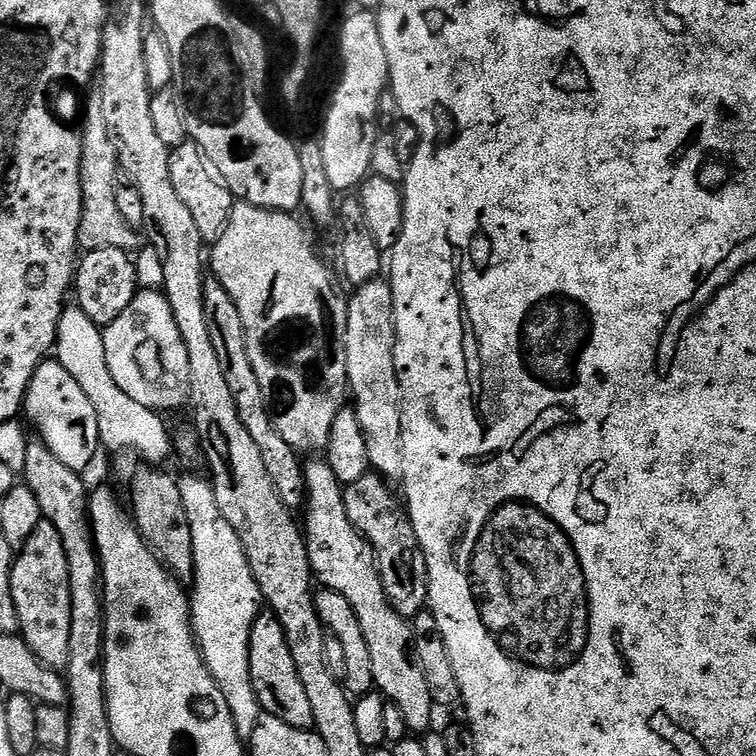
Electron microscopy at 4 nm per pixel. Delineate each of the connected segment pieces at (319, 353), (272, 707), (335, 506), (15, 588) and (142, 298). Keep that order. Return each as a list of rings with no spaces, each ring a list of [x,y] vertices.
[[[243,202],[233,203],[232,213],[222,230],[222,234],[211,245],[210,272],[215,280],[222,282],[222,286],[226,286],[226,294],[230,294],[230,298],[242,318],[242,326],[246,332],[246,354],[250,366],[254,370],[254,378],[258,378],[258,386],[262,386],[262,394],[266,398],[266,406],[274,430],[278,430],[278,434],[282,434],[284,441],[298,454],[305,454],[304,452],[312,452],[308,454],[324,454],[328,450],[330,430],[334,426],[334,418],[338,418],[338,414],[344,409],[350,396],[348,371],[346,370],[346,346],[344,345],[348,301],[343,295],[340,297],[340,292],[336,289],[337,277],[334,272],[334,277],[332,277],[331,270],[320,261],[320,256],[316,253],[316,248],[312,245],[307,230],[295,220],[296,218],[290,212],[276,212],[272,208],[259,208],[253,204]]]
[[[261,611],[259,618],[254,622],[250,630],[248,653],[250,654],[250,678],[261,709],[267,715],[282,718],[286,726],[311,729],[313,722],[310,698],[306,698],[302,678],[298,678],[298,670],[294,666],[294,658],[290,658],[290,646],[286,646],[286,634],[278,618],[271,612]]]
[[[312,458],[304,464],[304,491],[306,493],[306,507],[302,515],[302,531],[304,542],[308,546],[308,557],[312,567],[312,575],[317,581],[321,580],[324,588],[334,590],[354,606],[354,614],[358,614],[358,626],[362,626],[362,634],[366,637],[366,646],[370,646],[370,663],[374,670],[374,688],[384,697],[387,703],[398,706],[399,713],[406,722],[409,733],[424,734],[433,727],[432,712],[434,705],[430,698],[430,690],[426,690],[426,678],[416,662],[412,647],[412,625],[405,617],[400,616],[390,606],[384,593],[380,571],[376,565],[374,550],[366,542],[359,530],[346,518],[344,505],[344,488],[334,478],[334,470],[323,459]]]
[[[41,519],[34,534],[19,545],[12,562],[12,593],[18,610],[19,635],[47,668],[64,670],[70,658],[70,569],[62,537],[49,520]]]
[[[137,291],[130,306],[126,306],[126,310],[122,310],[122,314],[118,314],[118,318],[103,329],[103,333],[106,366],[110,368],[110,378],[118,382],[122,394],[161,414],[169,414],[189,403],[190,358],[186,355],[182,334],[178,334],[174,310],[170,310],[170,302],[163,291]]]

